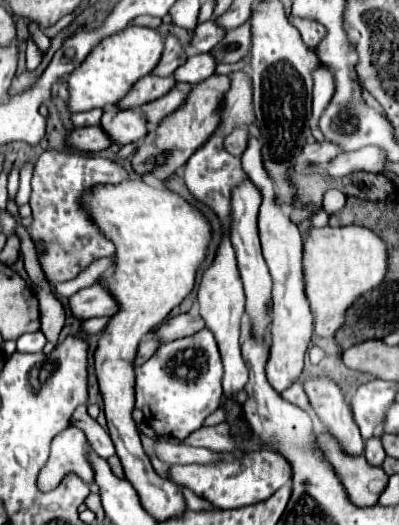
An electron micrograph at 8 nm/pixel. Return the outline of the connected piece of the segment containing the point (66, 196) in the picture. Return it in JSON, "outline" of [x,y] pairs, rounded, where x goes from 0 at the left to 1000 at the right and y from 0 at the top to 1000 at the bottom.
{"outline":[[[115,286],[95,301],[85,316],[80,373],[75,373],[85,419],[70,442],[85,465],[90,461],[110,465],[110,476],[90,480],[100,510],[125,541],[180,533],[201,522],[201,514],[226,507],[236,495],[286,484],[286,465],[251,446],[251,438],[226,423],[221,408],[206,400],[201,373],[226,366],[241,350],[296,350],[311,339],[316,328],[296,309],[251,297]]]}

